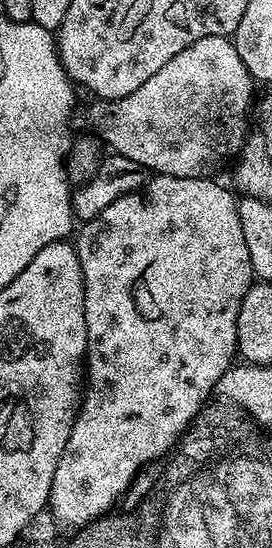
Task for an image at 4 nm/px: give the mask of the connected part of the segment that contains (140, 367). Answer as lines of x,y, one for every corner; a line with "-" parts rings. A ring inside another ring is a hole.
153,175
140,191
126,194
118,198
118,202
110,202
110,206
106,206
98,218
83,221
81,228
84,229
75,233
74,243
84,279
84,313
88,339
86,387
82,392
76,421
70,430
70,438
66,438
66,450
62,450
58,458
58,470
54,470
54,482
50,486
48,499
48,508
53,518
67,530
79,530
87,524
93,524
99,516
109,515
115,509
112,507
123,501
136,474
152,466
148,464
154,463
159,456
167,457
177,447
178,441
188,431
189,424
200,415
204,405
209,403
211,396
208,395
214,392
237,359
238,310
242,310
242,298
246,298
246,290
252,287
254,277
250,266
250,250
246,250
246,238
242,235
242,225
239,222
237,197
231,187
223,188
218,181
212,179
204,176

